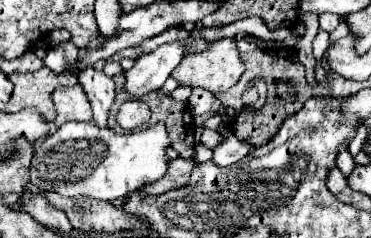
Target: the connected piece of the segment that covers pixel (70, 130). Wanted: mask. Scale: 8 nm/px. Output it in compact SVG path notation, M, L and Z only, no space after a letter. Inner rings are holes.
M70 122L36 146L30 166L30 184L50 188L62 196L92 196L104 202L118 200L166 174L166 146L170 146L170 140L162 122L124 136L90 122Z

